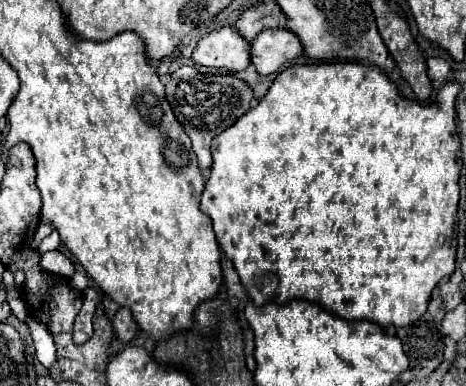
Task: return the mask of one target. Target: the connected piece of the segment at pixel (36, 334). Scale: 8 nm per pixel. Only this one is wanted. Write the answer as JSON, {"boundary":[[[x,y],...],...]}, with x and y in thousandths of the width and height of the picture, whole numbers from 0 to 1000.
{"boundary":[[[60,824],[56,839],[60,839],[69,881],[73,881],[82,938],[90,938],[99,953],[112,948],[112,938],[120,933],[120,896],[112,886],[112,865],[103,865],[99,845],[73,824]]]}

